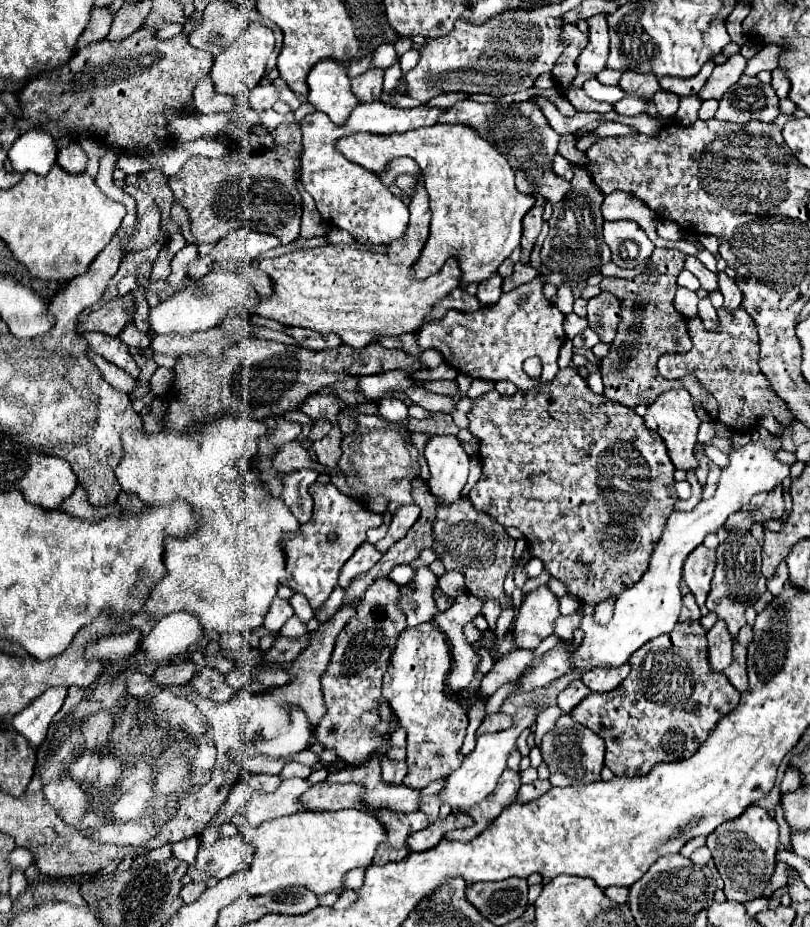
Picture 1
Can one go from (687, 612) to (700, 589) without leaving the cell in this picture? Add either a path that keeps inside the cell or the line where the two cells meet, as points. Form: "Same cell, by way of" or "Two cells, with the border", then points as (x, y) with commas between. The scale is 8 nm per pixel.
Two cells, with the border (690, 593), (692, 593), (692, 595), (695, 595), (697, 604), (699, 605), (699, 608), (703, 611)

